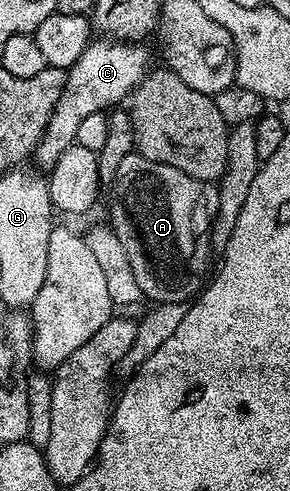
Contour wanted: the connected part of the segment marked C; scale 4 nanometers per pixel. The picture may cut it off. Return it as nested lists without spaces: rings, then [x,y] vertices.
[[[96,37],[88,47],[74,61],[72,67],[67,68],[64,81],[64,92],[60,99],[55,100],[52,116],[48,119],[48,128],[40,139],[40,144],[35,144],[34,159],[41,163],[45,169],[51,169],[59,158],[76,143],[78,125],[90,113],[98,113],[105,109],[115,108],[129,98],[136,86],[144,80],[150,70],[148,64],[148,51],[136,41],[121,41],[111,37]]]

